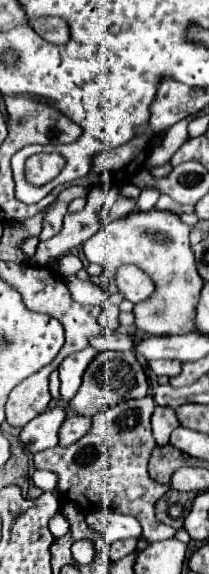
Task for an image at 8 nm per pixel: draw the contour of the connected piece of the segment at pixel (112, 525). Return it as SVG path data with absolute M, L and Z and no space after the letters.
M97 511L97 513L87 515L87 525L95 529L97 533L101 533L101 537L107 543L115 543L115 541L129 539L129 537L133 539L141 537L141 525L137 517L131 517L131 515Z

